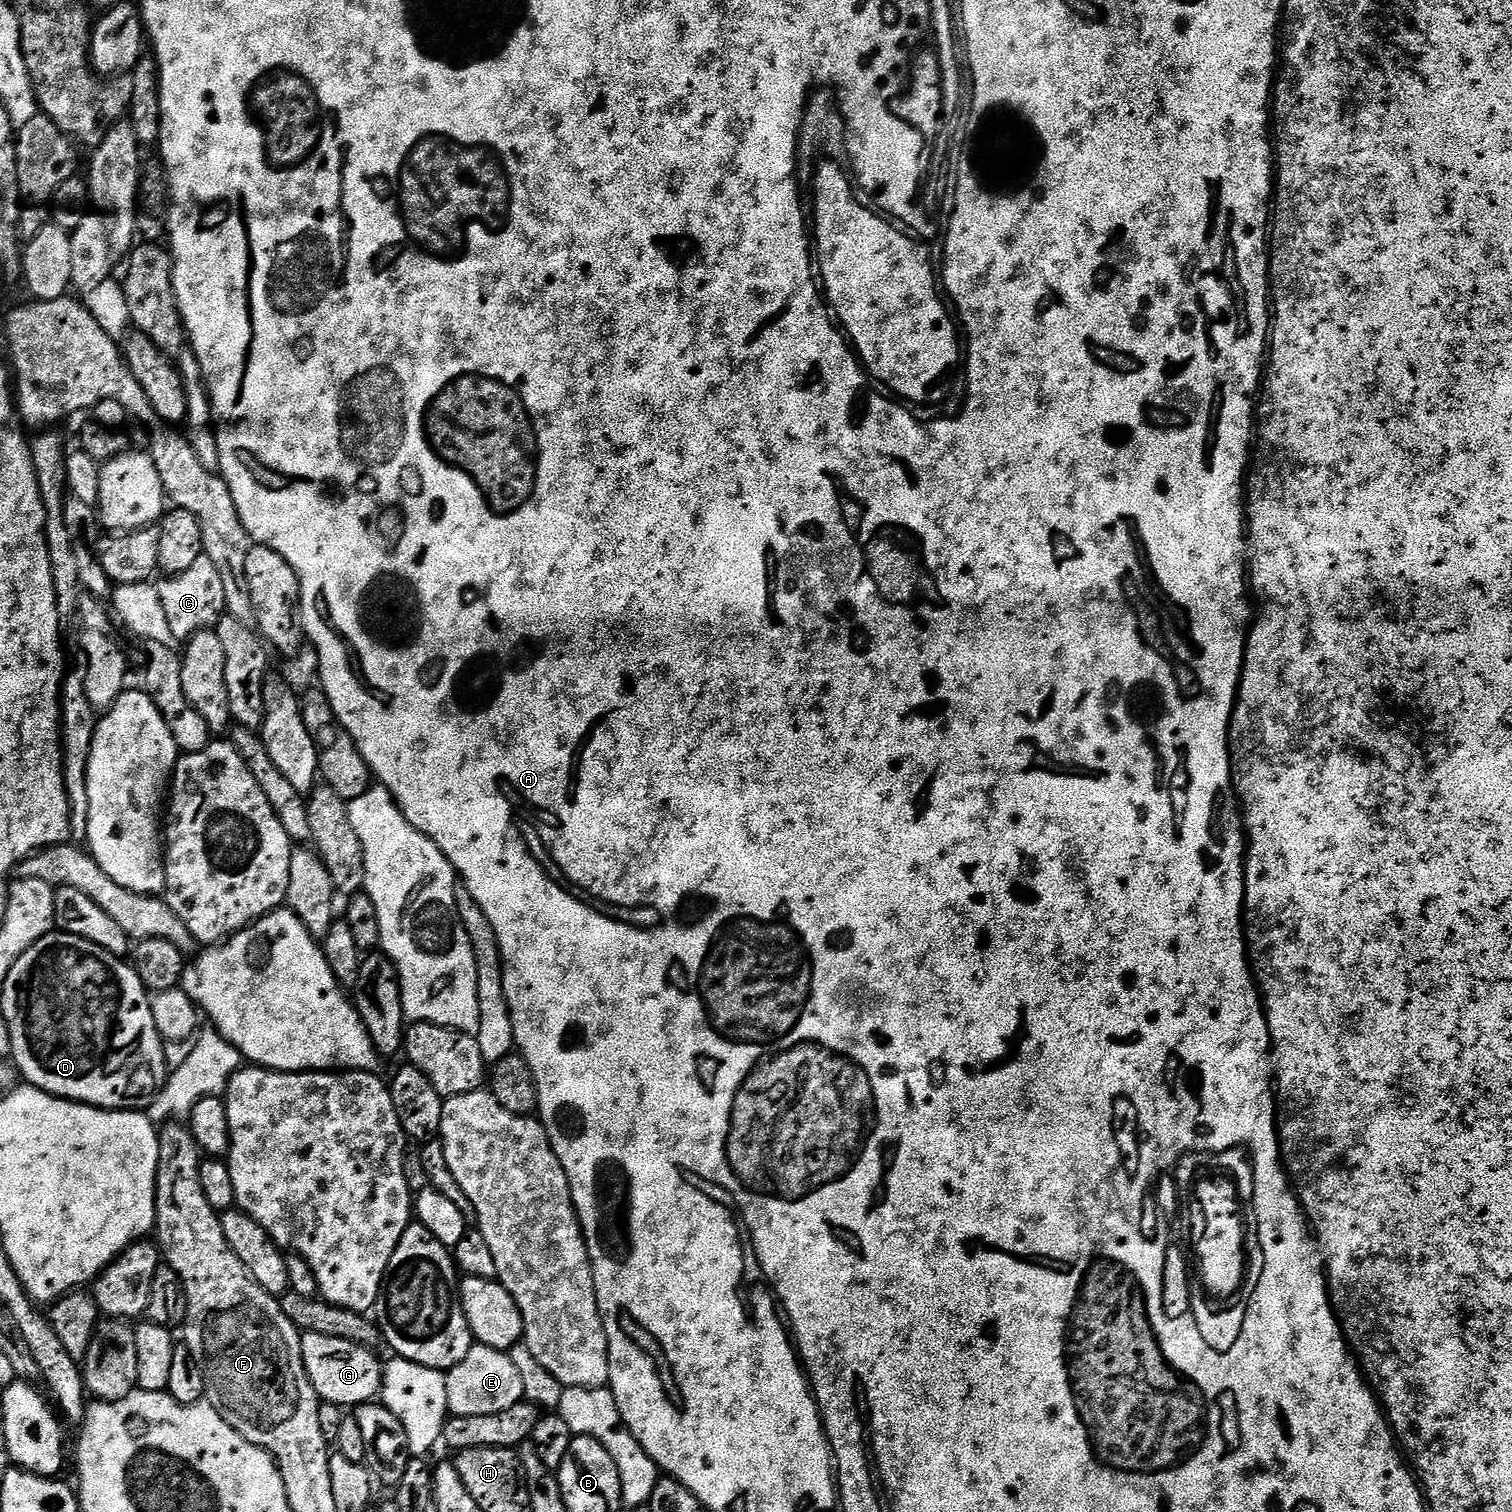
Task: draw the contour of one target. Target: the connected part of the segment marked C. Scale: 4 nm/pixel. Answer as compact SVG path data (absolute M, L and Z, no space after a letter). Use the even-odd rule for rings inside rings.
M207 554L198 558L194 566L182 573L169 575L158 584L162 594L162 606L170 621L170 631L177 642L187 642L200 631L215 629L221 616L225 615L228 599L224 585L224 572Z

